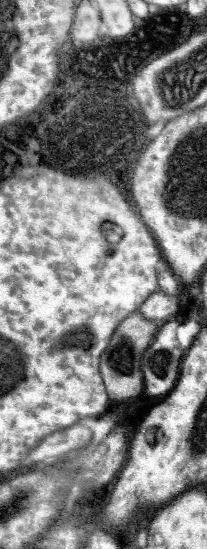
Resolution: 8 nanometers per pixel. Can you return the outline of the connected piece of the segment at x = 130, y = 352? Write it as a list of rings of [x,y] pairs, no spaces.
[[[138,310],[129,314],[125,321],[121,321],[121,327],[115,329],[109,338],[107,347],[100,355],[101,379],[106,389],[106,396],[110,402],[121,401],[126,397],[143,393],[144,385],[140,368],[143,350],[151,343],[157,328],[163,325],[165,320],[147,321],[142,318]]]

